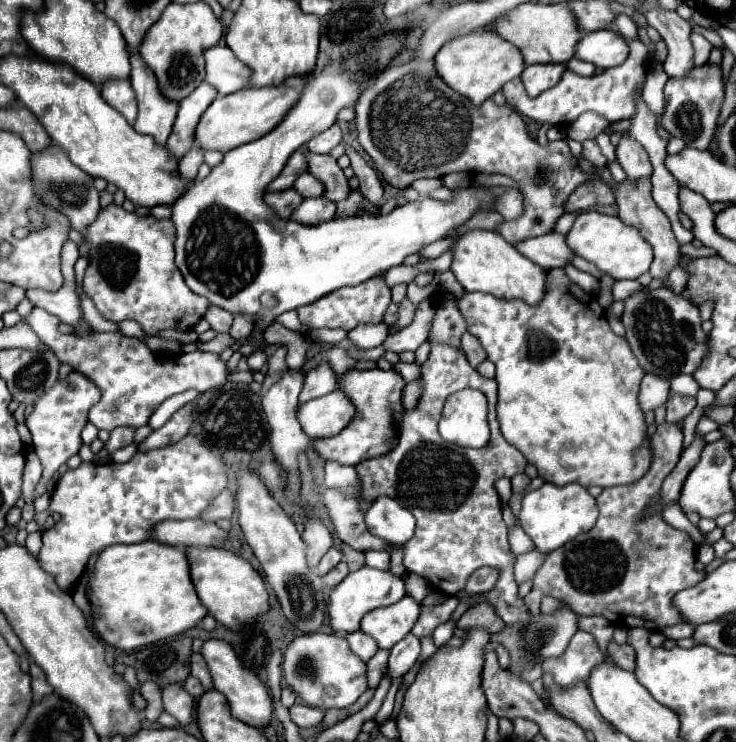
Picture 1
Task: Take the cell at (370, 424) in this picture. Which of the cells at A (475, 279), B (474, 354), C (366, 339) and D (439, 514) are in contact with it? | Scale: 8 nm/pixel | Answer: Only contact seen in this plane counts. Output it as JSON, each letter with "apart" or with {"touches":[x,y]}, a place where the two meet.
{"A":"apart","B":"apart","C":"apart","D":{"touches":[387,450]}}

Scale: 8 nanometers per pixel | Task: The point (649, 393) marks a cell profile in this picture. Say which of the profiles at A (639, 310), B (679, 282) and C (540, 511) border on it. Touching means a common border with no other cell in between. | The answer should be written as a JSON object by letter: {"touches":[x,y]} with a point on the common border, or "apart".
{"A":{"touches":[662,378]},"B":"apart","C":"apart"}

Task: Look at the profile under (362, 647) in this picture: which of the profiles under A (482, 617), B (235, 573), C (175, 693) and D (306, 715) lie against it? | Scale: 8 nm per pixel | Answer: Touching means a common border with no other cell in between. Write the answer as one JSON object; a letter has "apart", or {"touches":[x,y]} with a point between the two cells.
{"A":"apart","B":"apart","C":"apart","D":"apart"}

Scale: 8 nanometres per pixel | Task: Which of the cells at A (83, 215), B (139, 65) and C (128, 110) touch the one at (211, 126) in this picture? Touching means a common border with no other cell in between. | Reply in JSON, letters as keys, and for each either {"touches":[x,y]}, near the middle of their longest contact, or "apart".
{"A":"apart","B":"apart","C":"apart"}

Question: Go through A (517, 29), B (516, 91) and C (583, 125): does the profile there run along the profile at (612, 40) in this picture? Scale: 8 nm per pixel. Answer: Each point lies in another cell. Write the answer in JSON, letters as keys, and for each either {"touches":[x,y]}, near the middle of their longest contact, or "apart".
{"A":{"touches":[577,44]},"B":{"touches":[620,63]},"C":"apart"}

